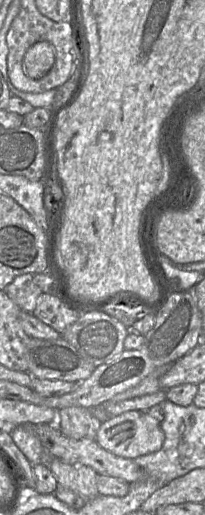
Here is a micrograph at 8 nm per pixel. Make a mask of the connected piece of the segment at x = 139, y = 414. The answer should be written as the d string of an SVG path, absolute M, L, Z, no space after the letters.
M134 410L101 422L95 440L114 455L134 460L159 451L165 435L147 412Z

